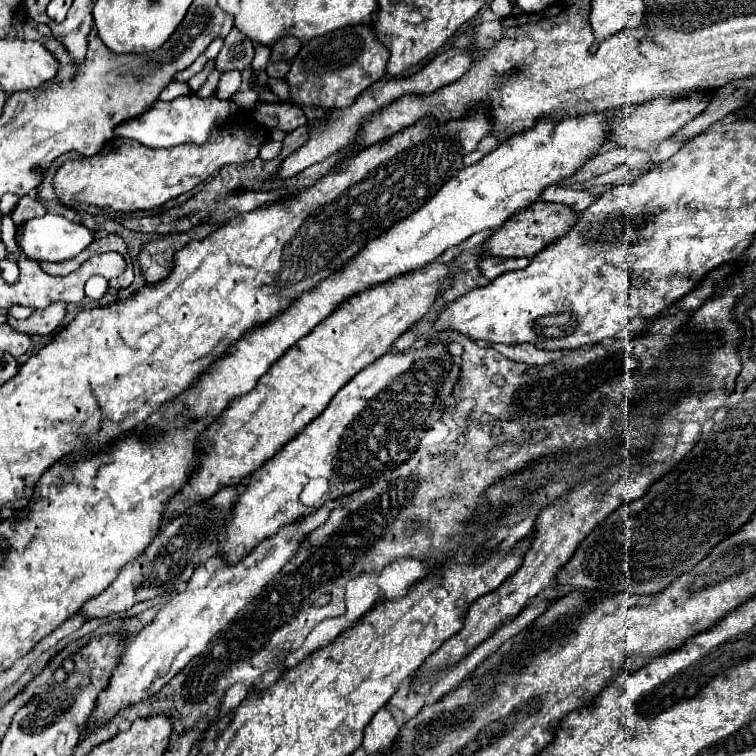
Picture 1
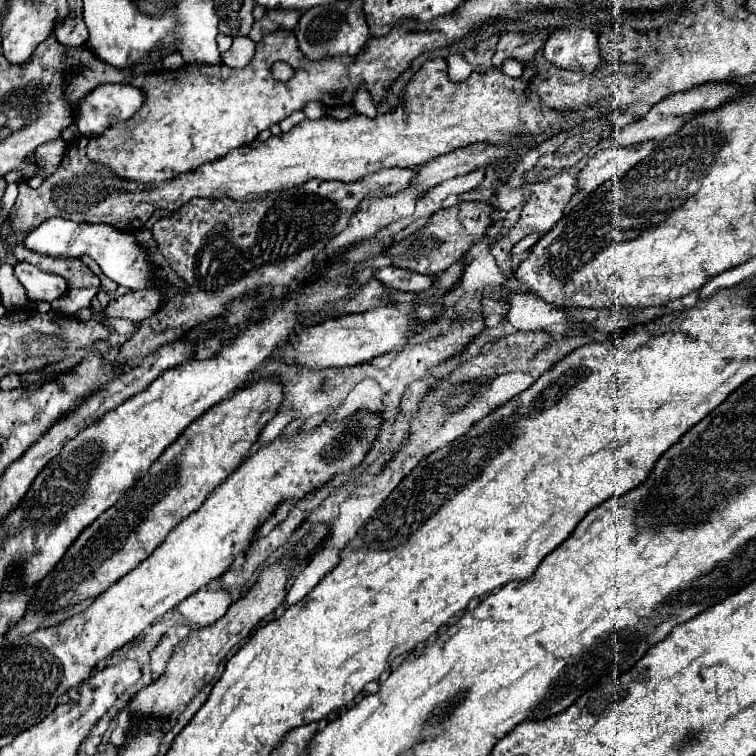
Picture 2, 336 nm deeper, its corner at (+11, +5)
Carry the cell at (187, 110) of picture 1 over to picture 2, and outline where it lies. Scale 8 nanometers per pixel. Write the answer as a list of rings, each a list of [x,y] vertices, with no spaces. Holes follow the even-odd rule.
[[[104,84],[80,100],[74,124],[80,134],[92,138],[116,122],[128,120],[142,102],[142,92],[130,84]]]

